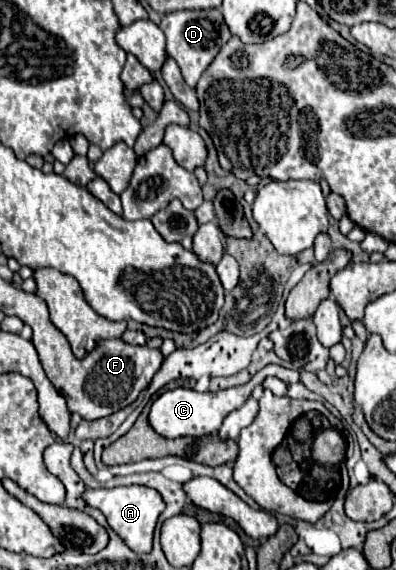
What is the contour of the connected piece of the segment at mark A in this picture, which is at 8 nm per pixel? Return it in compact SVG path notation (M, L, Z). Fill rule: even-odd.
M140 485L130 487L114 487L114 489L86 489L82 493L82 499L104 513L108 525L118 533L118 537L136 553L148 553L152 549L152 535L156 527L158 515L164 511L162 497L150 489Z

